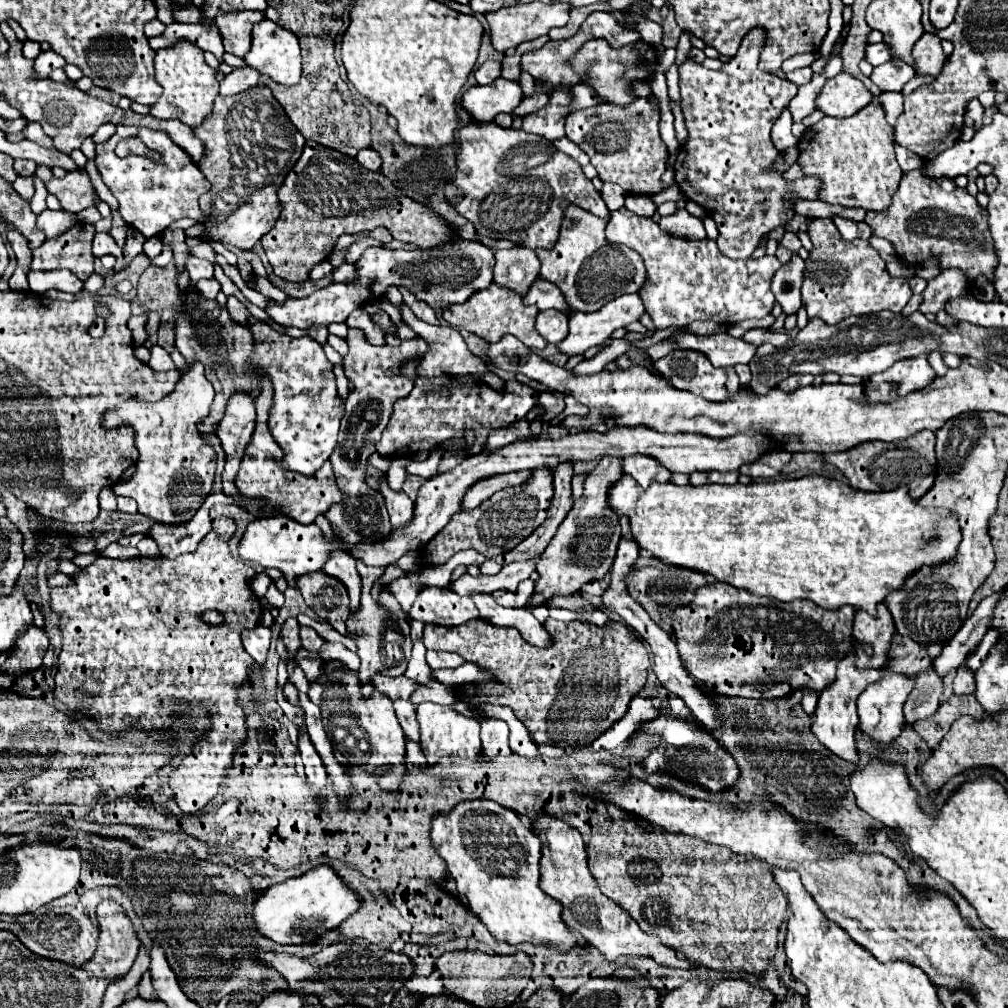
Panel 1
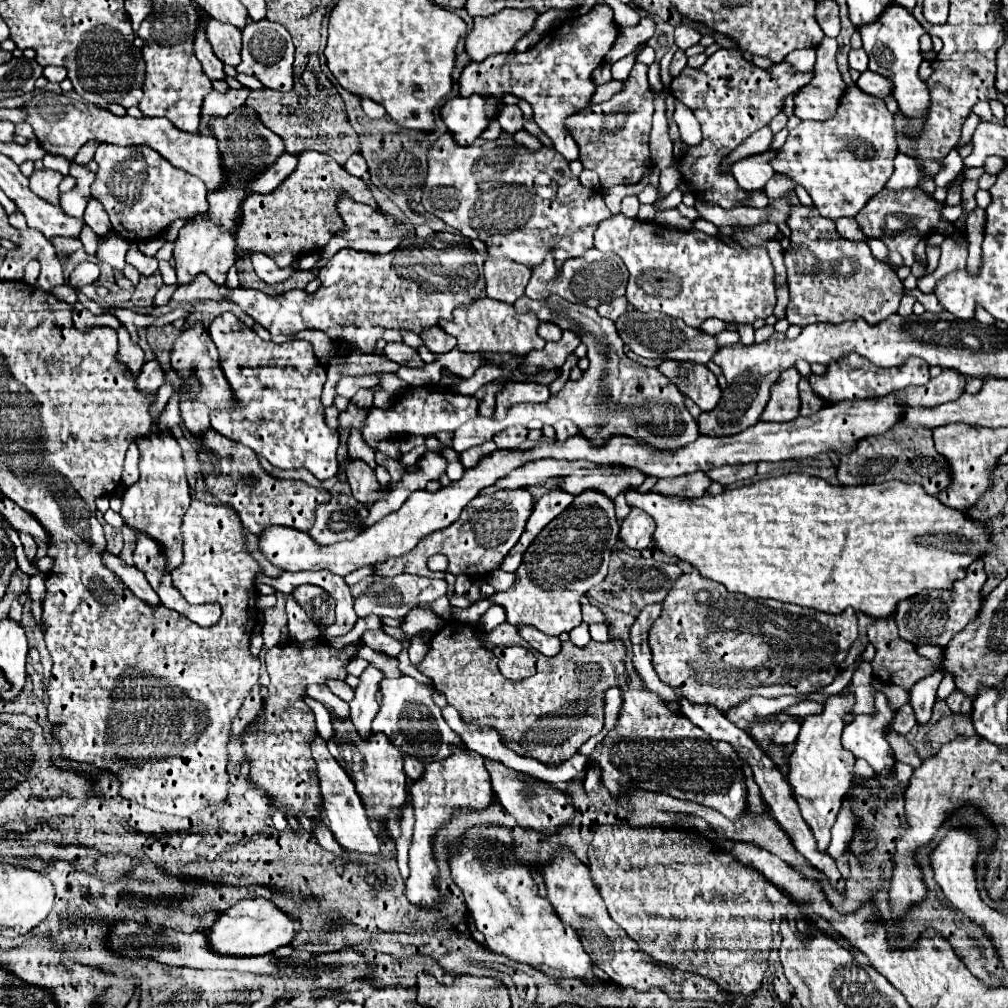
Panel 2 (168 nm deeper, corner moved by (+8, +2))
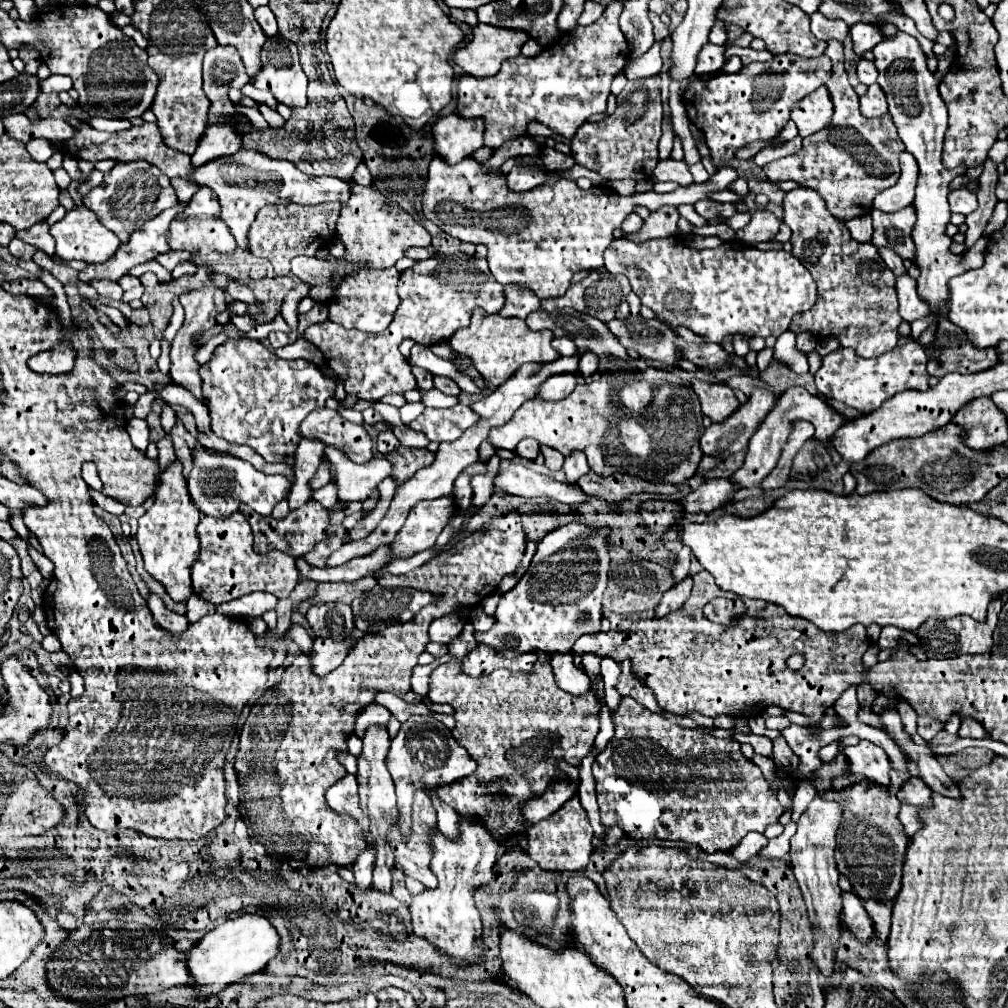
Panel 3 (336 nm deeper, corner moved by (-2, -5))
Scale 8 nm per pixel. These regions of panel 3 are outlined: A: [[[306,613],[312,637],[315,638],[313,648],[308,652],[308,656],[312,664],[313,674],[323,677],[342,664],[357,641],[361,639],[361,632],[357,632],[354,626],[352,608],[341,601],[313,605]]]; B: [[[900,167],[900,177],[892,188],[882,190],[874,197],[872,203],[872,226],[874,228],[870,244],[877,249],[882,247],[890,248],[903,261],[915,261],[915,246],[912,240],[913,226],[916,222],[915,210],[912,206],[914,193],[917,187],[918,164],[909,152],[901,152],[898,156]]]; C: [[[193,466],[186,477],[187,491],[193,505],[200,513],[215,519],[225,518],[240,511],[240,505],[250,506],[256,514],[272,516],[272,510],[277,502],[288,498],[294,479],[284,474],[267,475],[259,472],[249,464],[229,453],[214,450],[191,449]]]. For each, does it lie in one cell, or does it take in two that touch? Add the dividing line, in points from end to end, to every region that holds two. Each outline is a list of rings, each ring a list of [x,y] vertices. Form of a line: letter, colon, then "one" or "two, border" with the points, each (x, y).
A: two, border (315, 639), (317, 637), (325, 637), (327, 639), (346, 638), (352, 648)
B: two, border (911, 205), (906, 205), (896, 211), (887, 212), (872, 209)
C: one

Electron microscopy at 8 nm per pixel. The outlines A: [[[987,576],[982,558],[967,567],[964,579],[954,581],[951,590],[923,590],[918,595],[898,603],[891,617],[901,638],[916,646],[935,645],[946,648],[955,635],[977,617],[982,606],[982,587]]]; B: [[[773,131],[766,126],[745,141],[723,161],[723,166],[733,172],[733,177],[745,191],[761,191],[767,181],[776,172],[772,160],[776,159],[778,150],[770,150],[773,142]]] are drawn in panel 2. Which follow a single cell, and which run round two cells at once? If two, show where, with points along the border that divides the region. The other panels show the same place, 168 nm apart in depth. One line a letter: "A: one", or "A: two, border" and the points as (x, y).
A: one
B: two, border (769, 150), (738, 158), (728, 168)

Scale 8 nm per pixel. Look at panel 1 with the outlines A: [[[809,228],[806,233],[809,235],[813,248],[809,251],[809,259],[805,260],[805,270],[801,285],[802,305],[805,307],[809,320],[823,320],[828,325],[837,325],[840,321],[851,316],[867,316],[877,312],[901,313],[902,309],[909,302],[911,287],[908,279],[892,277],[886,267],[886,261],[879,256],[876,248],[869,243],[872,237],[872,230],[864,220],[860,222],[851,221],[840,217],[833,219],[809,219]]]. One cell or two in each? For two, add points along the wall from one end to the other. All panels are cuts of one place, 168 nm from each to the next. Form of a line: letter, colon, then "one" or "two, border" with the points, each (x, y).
A: two, border (832, 219), (834, 227), (846, 239), (861, 238), (867, 240)

